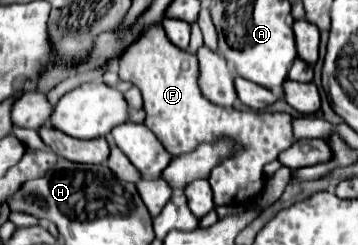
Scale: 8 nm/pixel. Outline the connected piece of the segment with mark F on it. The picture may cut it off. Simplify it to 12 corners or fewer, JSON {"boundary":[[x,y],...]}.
{"boundary":[[149,30],[121,56],[173,158],[223,138],[215,206],[255,204],[289,114],[209,102],[199,60]]}

